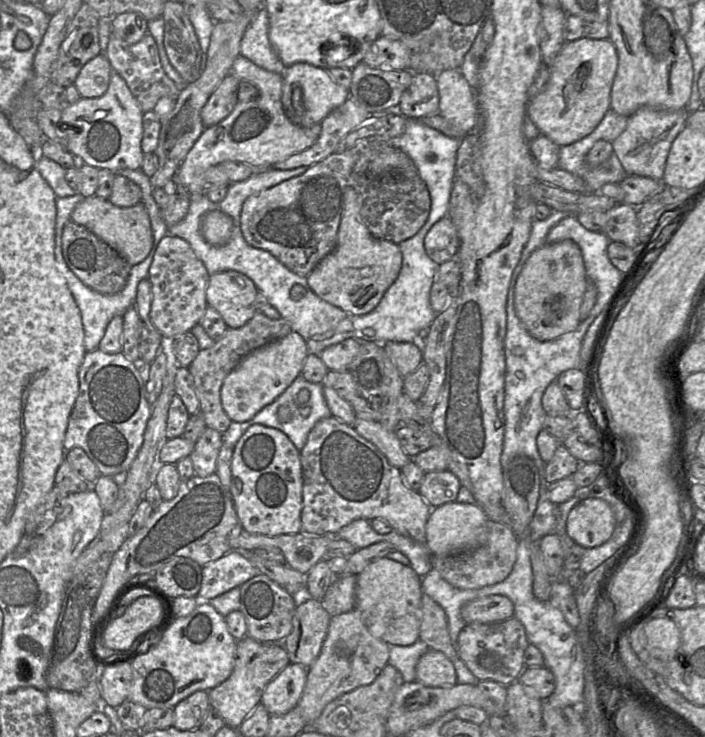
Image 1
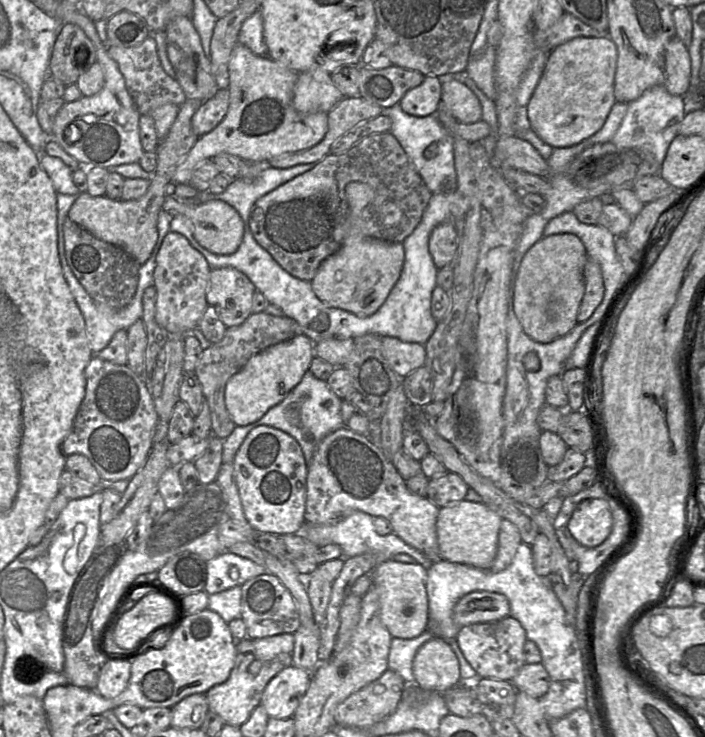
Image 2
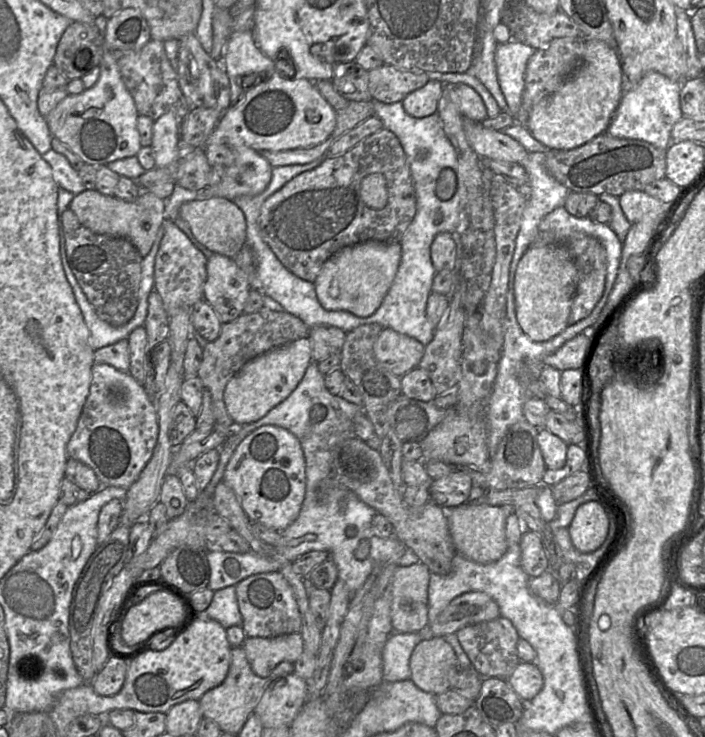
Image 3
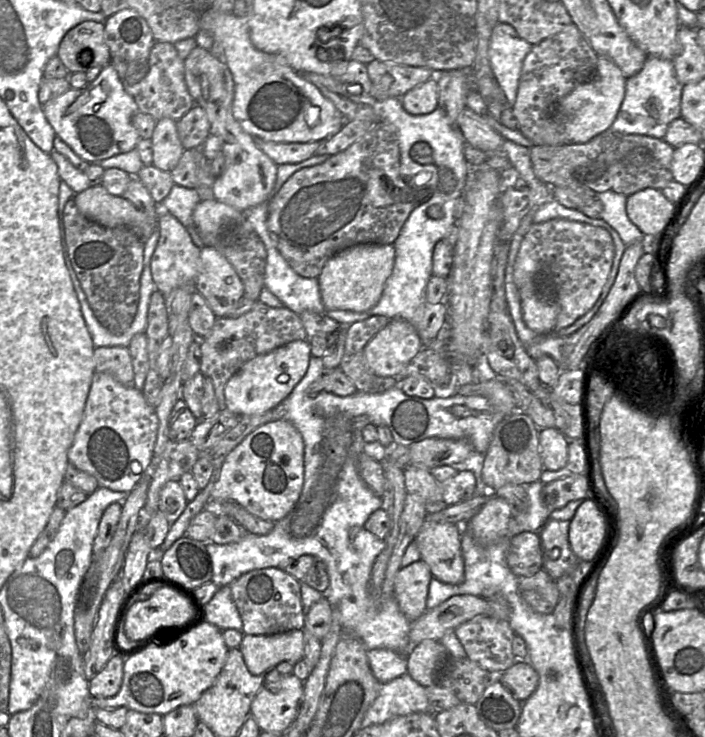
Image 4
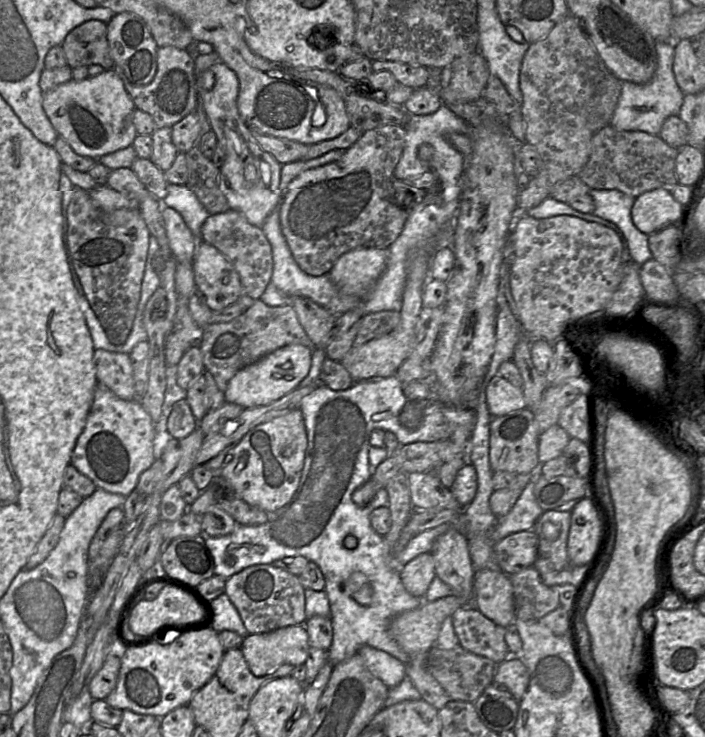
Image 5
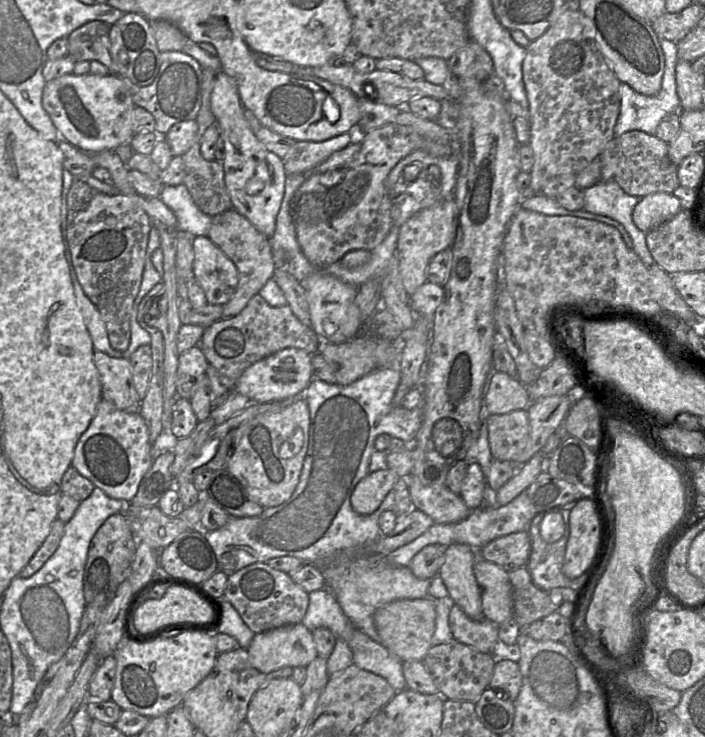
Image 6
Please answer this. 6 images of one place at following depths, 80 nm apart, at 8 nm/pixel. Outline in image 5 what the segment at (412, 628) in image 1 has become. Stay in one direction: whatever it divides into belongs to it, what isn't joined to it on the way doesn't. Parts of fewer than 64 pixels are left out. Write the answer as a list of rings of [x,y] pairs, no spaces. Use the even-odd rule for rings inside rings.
[[[430,552],[422,553],[400,569],[401,581],[413,596],[424,597],[436,577],[435,564]]]

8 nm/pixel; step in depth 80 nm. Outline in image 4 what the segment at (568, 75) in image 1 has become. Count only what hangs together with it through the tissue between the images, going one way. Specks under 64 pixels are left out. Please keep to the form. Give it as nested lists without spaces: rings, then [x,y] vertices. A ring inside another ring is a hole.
[[[598,55],[593,77],[574,88],[556,105],[555,117],[561,126],[563,144],[586,143],[609,129],[623,101],[625,82],[619,67],[610,58]]]

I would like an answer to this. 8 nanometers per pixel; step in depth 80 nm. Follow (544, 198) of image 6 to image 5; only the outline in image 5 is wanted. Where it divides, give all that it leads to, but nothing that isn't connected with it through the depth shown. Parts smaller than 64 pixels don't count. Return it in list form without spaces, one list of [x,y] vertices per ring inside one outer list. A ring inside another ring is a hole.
[[[551,196],[545,198],[539,205],[529,209],[526,212],[526,214],[536,219],[549,218],[556,215],[570,215],[570,216],[574,216],[574,217],[586,220],[588,222],[595,222],[603,226],[606,226],[608,228],[611,228],[617,233],[617,235],[621,240],[625,265],[629,262],[632,262],[630,259],[630,252],[628,250],[627,241],[622,231],[617,225],[615,225],[614,223],[608,220],[600,218],[592,213],[583,213],[583,212],[577,211],[573,209],[569,204],[560,202],[552,198]]]

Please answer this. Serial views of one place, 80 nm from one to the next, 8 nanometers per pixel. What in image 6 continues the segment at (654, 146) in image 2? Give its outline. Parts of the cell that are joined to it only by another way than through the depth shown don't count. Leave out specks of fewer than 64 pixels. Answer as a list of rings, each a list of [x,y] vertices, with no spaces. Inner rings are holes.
[[[659,38],[661,49],[664,53],[665,67],[662,77],[661,89],[653,96],[636,92],[629,84],[620,83],[620,111],[614,127],[614,136],[618,137],[631,130],[640,130],[650,135],[655,135],[660,121],[668,114],[679,112],[680,101],[677,94],[675,67],[678,62],[677,42]]]

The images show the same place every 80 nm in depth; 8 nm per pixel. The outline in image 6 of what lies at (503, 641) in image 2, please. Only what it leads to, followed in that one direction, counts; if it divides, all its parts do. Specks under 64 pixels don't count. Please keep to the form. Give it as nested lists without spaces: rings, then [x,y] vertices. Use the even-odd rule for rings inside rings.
[[[456,604],[450,611],[449,625],[454,639],[482,653],[492,654],[499,641],[499,626],[486,618],[483,620],[470,618]]]

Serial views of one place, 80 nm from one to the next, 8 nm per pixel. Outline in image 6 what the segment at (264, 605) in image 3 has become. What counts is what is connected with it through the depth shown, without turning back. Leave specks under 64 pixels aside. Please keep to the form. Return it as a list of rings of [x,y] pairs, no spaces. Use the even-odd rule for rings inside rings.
[[[255,563],[230,575],[226,583],[224,598],[234,606],[243,621],[255,634],[301,623],[309,605],[308,592],[296,584],[289,574],[273,569],[267,563]]]

